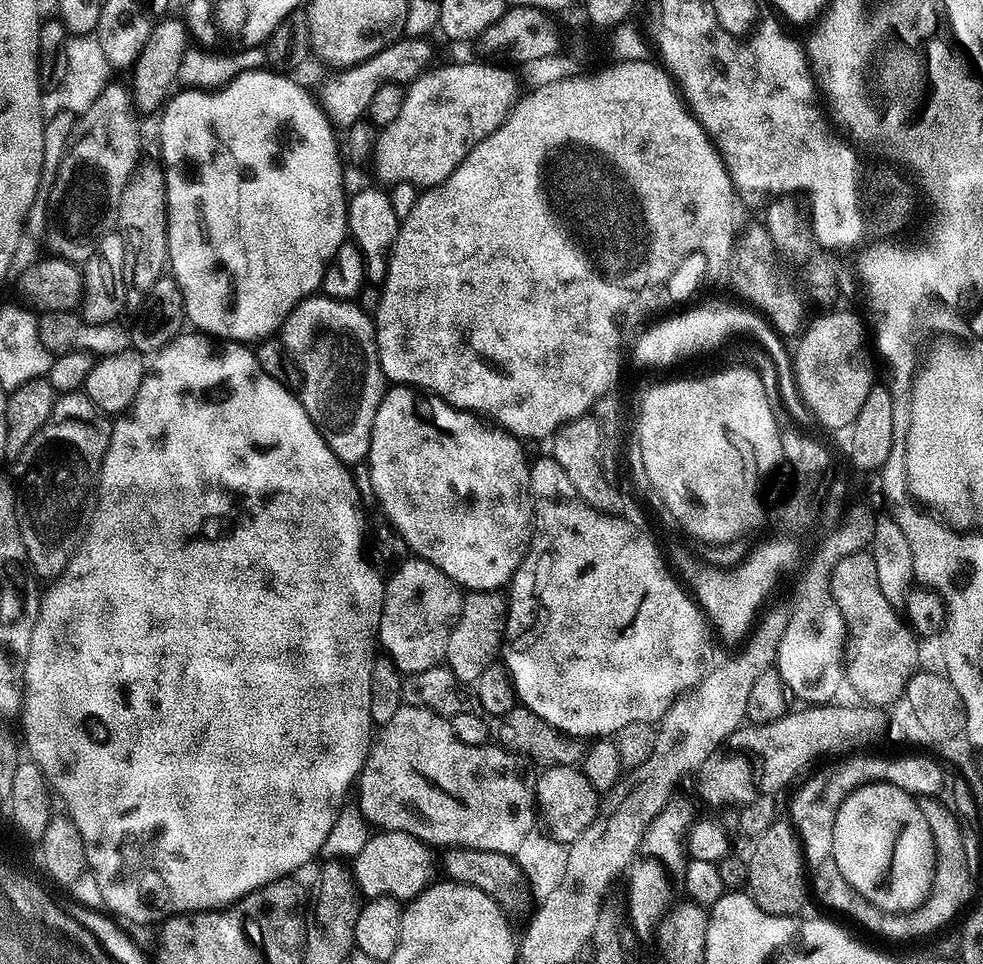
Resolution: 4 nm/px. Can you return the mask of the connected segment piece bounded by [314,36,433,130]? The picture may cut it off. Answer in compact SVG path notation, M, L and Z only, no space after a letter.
M404 36L378 50L378 54L366 58L366 62L358 62L349 68L333 71L314 88L316 103L320 105L333 126L340 130L347 129L349 124L353 124L367 113L370 98L374 98L374 93L382 90L382 86L387 84L407 86L423 72L428 71L433 63L430 41L431 39L423 36Z

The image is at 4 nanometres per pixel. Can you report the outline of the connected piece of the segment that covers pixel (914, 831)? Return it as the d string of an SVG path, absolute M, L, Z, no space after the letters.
M862 785L838 808L834 818L832 861L858 894L886 912L909 912L928 899L936 847L921 801L898 786Z

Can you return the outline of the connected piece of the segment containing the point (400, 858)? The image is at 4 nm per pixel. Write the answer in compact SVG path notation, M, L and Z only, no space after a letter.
M377 831L369 835L365 846L350 864L359 895L364 898L392 896L401 902L414 899L433 879L432 856L428 852L431 852L429 845L405 832Z

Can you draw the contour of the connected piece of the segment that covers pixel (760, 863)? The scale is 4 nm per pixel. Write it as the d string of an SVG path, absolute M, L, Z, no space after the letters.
M777 818L761 836L755 837L752 857L748 860L747 891L762 910L775 916L794 916L801 911L806 892L806 861L796 839L796 829L787 819Z

